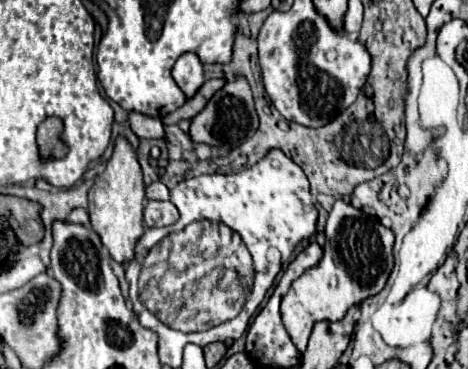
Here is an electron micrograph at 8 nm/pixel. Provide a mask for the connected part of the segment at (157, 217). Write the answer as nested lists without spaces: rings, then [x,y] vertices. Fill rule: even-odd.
[[[148,201],[144,213],[146,213],[146,227],[166,227],[180,219],[178,209],[170,201]]]

